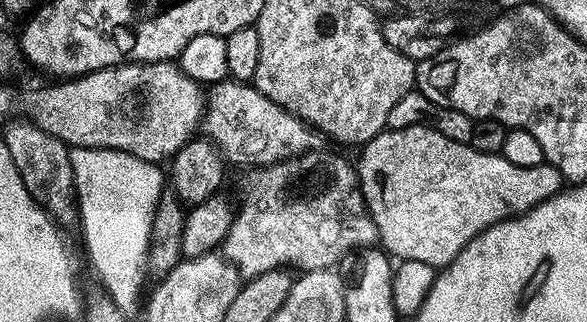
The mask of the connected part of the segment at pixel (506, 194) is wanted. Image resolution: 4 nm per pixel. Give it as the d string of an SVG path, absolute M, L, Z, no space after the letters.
M428 123L404 125L401 129L386 127L366 142L360 151L361 158L355 161L355 168L361 182L361 194L377 228L380 248L397 261L447 266L472 237L477 237L487 227L504 221L506 217L526 213L563 188L561 173L553 165L515 167L515 163L507 163L500 153L484 153L474 145L447 139L447 135Z

